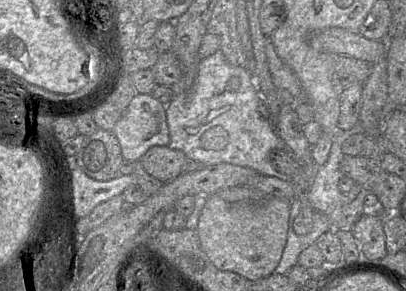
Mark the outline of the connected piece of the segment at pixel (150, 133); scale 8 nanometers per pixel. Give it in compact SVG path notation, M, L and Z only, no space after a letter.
M136 93L112 131L120 144L123 159L139 161L152 146L168 146L169 144L166 105L155 99L152 94Z

